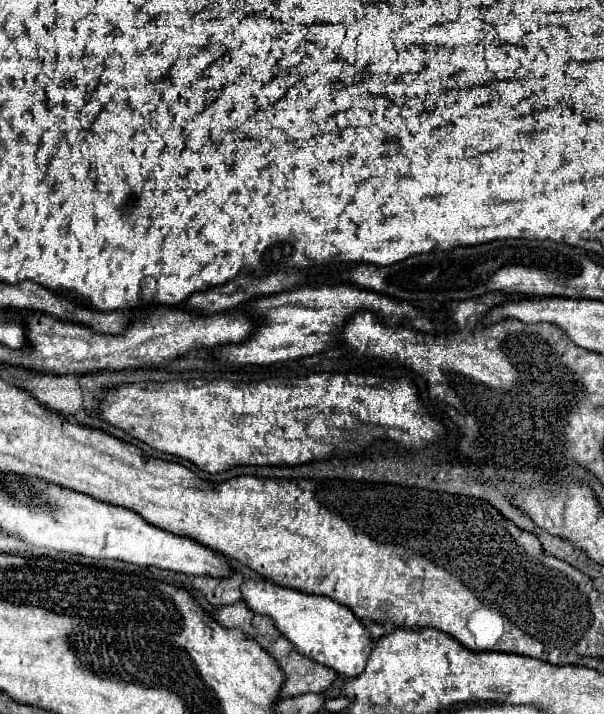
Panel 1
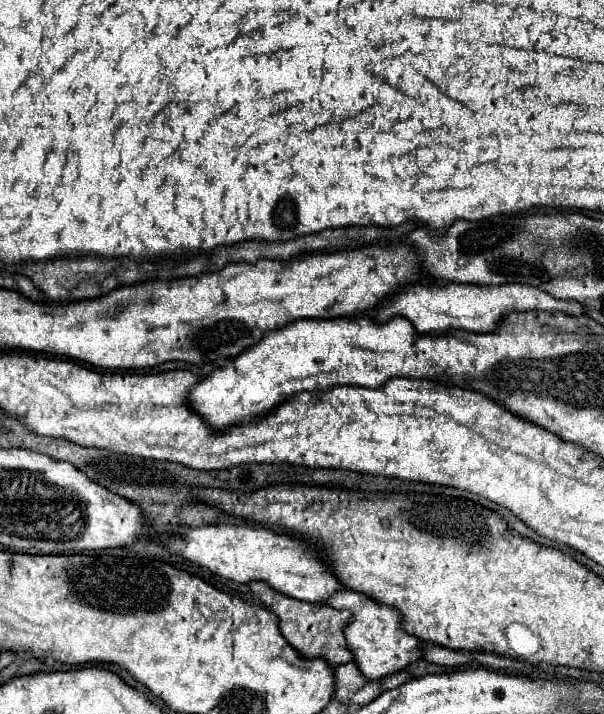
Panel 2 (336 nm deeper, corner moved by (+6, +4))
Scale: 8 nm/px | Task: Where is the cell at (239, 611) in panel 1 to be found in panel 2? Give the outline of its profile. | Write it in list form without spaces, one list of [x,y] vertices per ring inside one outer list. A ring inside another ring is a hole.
[[[264,581],[250,583],[250,589],[252,589],[254,597],[258,597],[260,603],[268,609],[274,605],[274,599],[276,599],[276,615],[280,617],[280,631],[282,631],[284,639],[288,639],[288,643],[302,657],[308,657],[308,659],[310,657],[322,657],[332,667],[348,663],[354,659],[350,649],[346,649],[346,639],[342,637],[342,629],[346,627],[346,621],[350,621],[350,613],[330,609],[330,605],[322,605],[322,603],[318,605],[318,603],[308,603],[308,601],[298,601],[298,599],[286,597],[286,595],[270,589],[268,585],[264,585]],[[328,643],[338,643],[338,647],[332,647]]]

